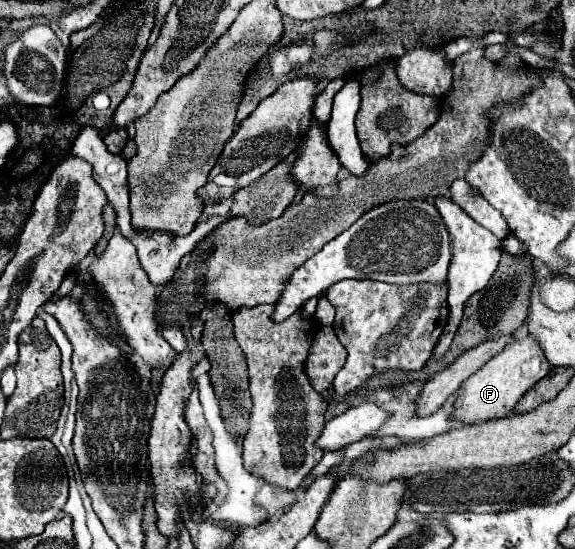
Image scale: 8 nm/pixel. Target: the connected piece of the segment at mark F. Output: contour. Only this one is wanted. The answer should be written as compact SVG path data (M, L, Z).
M526 336L524 340L512 342L500 354L490 358L476 374L462 382L460 390L456 392L454 412L450 418L462 424L480 424L504 418L512 412L516 402L548 372L550 364L546 362L546 356L542 356L542 350L538 350L534 338Z

